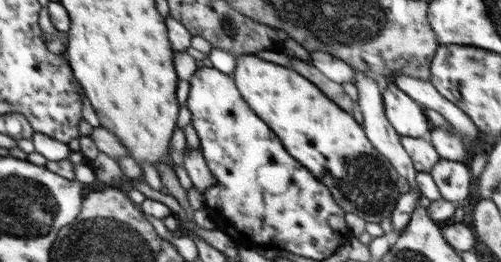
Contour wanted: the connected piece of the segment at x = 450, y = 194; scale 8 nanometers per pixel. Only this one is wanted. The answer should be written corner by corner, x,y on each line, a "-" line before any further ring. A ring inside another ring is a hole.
439,159
430,174
443,199
461,204
471,195
471,173
465,167
465,162

